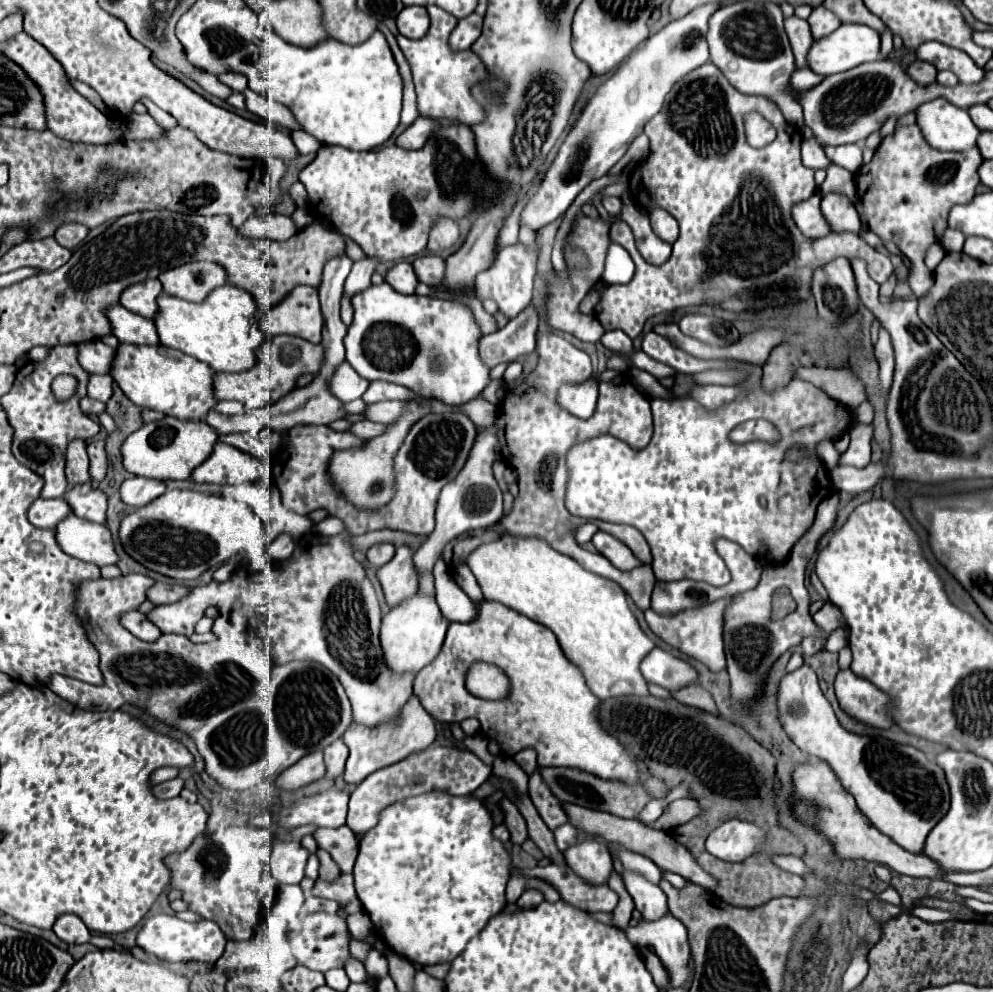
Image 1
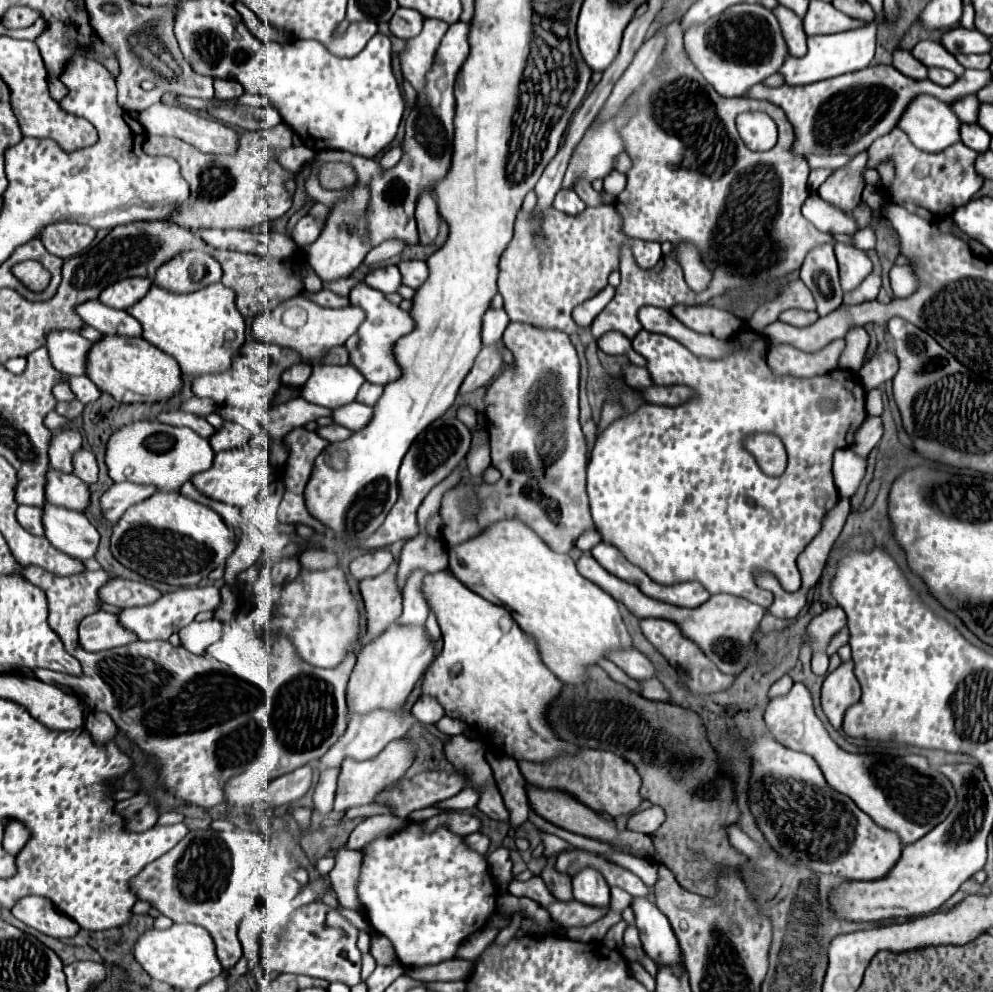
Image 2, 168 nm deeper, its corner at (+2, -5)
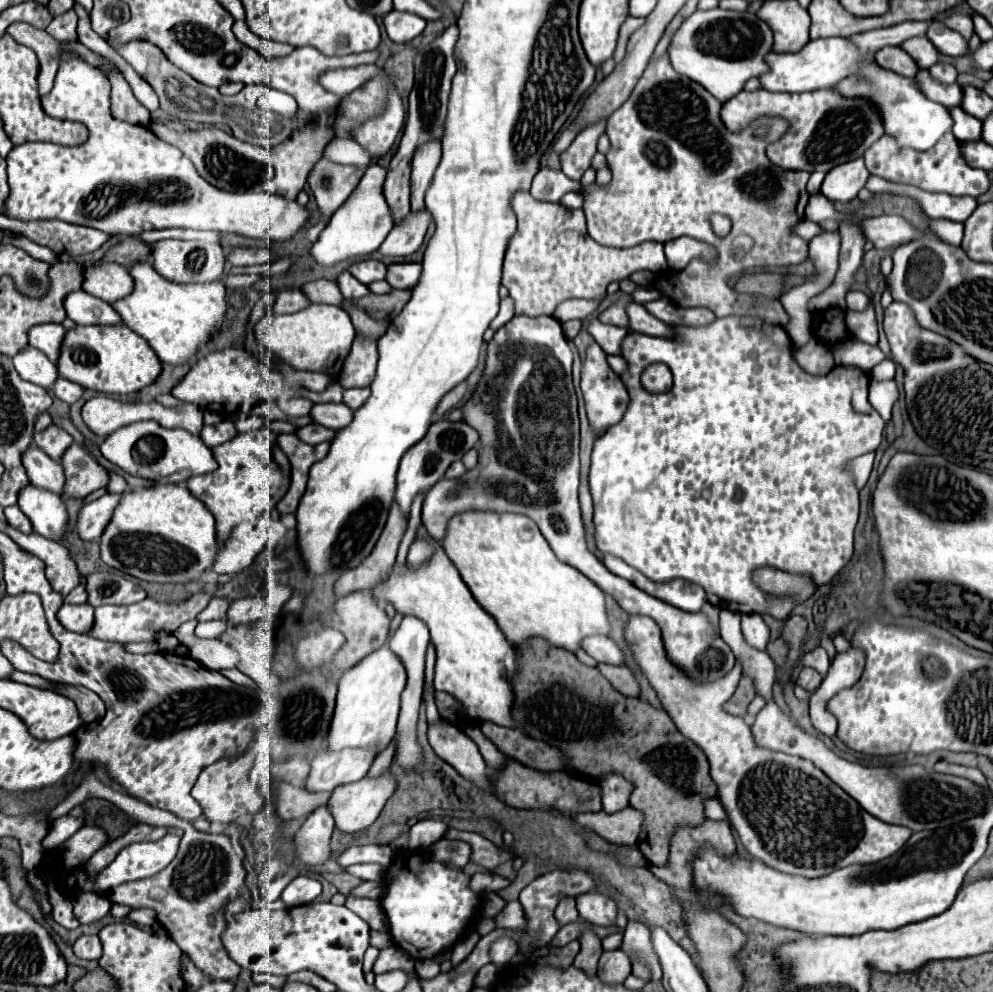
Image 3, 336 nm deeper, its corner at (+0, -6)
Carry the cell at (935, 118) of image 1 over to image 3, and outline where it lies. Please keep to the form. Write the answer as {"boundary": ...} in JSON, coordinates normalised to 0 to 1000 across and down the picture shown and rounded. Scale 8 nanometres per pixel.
{"boundary":[[[870,61],[862,74],[846,82],[842,90],[852,98],[874,98],[876,102],[880,102],[886,108],[892,134],[902,138],[910,148],[914,146],[922,152],[935,152],[947,142],[947,138],[951,138],[951,134],[959,130],[959,118],[951,106],[937,102],[922,86],[914,84],[910,78],[886,70],[884,66],[878,66],[874,61]]]}

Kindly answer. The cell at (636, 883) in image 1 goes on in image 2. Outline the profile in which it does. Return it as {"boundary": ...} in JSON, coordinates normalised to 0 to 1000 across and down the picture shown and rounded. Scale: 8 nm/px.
{"boundary":[[[638,905],[636,915],[640,921],[640,935],[645,938],[649,960],[663,974],[675,974],[681,984],[691,982],[687,960],[673,925],[663,917],[661,911],[653,909],[651,905]]]}

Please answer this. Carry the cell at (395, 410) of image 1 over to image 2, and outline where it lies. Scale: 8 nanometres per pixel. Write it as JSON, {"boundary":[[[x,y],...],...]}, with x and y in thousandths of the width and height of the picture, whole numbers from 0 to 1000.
{"boundary":[[[352,405],[344,411],[336,411],[334,413],[334,423],[336,427],[348,429],[350,433],[363,433],[365,429],[369,429],[375,421],[375,411],[363,405]]]}

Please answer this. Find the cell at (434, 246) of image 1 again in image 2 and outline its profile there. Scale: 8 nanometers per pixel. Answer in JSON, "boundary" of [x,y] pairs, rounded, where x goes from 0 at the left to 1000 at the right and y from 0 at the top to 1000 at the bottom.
{"boundary":[[[433,192],[425,194],[421,198],[421,206],[419,206],[419,224],[421,224],[421,234],[423,234],[425,246],[437,244],[437,240],[441,236],[441,226],[443,226],[441,206],[433,196],[435,196]]]}

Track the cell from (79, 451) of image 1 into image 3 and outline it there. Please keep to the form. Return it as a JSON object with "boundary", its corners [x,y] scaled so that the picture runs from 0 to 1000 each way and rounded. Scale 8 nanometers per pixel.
{"boundary":[[[50,428],[48,432],[34,436],[34,445],[36,445],[36,451],[40,451],[54,465],[60,465],[64,455],[75,447],[70,436],[66,436],[62,430],[56,430],[56,428]]]}

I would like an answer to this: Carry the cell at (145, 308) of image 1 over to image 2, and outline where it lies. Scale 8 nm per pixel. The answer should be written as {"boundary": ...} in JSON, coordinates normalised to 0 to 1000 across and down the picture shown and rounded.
{"boundary":[[[125,280],[107,288],[99,298],[99,302],[107,308],[127,313],[131,306],[143,302],[143,298],[151,292],[151,286],[153,284],[149,280]]]}

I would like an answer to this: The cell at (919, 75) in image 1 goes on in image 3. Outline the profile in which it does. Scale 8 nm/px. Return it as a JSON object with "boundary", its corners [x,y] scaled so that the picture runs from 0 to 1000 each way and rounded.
{"boundary":[[[890,47],[882,53],[882,64],[894,72],[900,72],[908,78],[920,80],[922,74],[926,72],[926,68],[922,66],[922,61],[908,51],[908,47]]]}

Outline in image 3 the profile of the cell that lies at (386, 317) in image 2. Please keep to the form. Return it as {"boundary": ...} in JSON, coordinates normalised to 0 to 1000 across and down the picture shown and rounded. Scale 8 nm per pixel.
{"boundary":[[[346,273],[342,279],[340,279],[340,289],[344,293],[344,297],[348,301],[354,301],[354,303],[361,303],[369,297],[373,297],[373,291],[367,289],[359,279],[354,279],[350,273]]]}

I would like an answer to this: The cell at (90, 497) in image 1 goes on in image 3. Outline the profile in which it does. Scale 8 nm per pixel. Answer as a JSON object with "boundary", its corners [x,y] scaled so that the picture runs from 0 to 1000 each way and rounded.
{"boundary":[[[30,451],[24,457],[24,471],[34,491],[52,495],[56,499],[64,499],[64,489],[66,489],[64,473],[60,467],[52,465],[46,457],[42,457],[42,453]]]}

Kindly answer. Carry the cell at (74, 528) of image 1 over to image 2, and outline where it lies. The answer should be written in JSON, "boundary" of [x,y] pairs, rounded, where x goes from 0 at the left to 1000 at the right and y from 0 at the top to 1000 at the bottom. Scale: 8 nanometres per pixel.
{"boundary":[[[46,506],[42,526],[48,546],[73,563],[95,563],[101,538],[83,516]]]}

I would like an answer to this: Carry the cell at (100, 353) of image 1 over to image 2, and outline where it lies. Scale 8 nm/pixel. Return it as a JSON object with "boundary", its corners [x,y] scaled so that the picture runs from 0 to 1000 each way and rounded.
{"boundary":[[[56,333],[46,337],[46,347],[52,369],[64,379],[81,379],[87,371],[87,355],[91,345],[79,335]]]}

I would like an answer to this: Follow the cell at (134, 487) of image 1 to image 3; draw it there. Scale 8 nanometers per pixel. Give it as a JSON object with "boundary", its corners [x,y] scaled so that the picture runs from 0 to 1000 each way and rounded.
{"boundary":[[[129,491],[129,493],[123,495],[123,497],[107,497],[105,501],[101,501],[101,503],[97,503],[97,505],[85,509],[83,515],[81,515],[81,521],[79,521],[79,527],[77,527],[75,535],[77,535],[83,543],[89,543],[89,545],[91,545],[91,543],[99,543],[99,541],[105,537],[109,525],[113,523],[113,517],[115,517],[117,509],[121,509],[123,501],[125,501],[127,497],[131,497],[131,495],[133,495],[133,493]]]}

